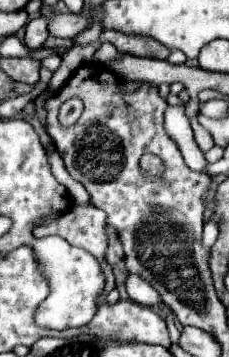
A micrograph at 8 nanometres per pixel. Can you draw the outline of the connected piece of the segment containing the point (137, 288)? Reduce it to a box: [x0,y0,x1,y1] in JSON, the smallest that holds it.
[126,274,160,308]

